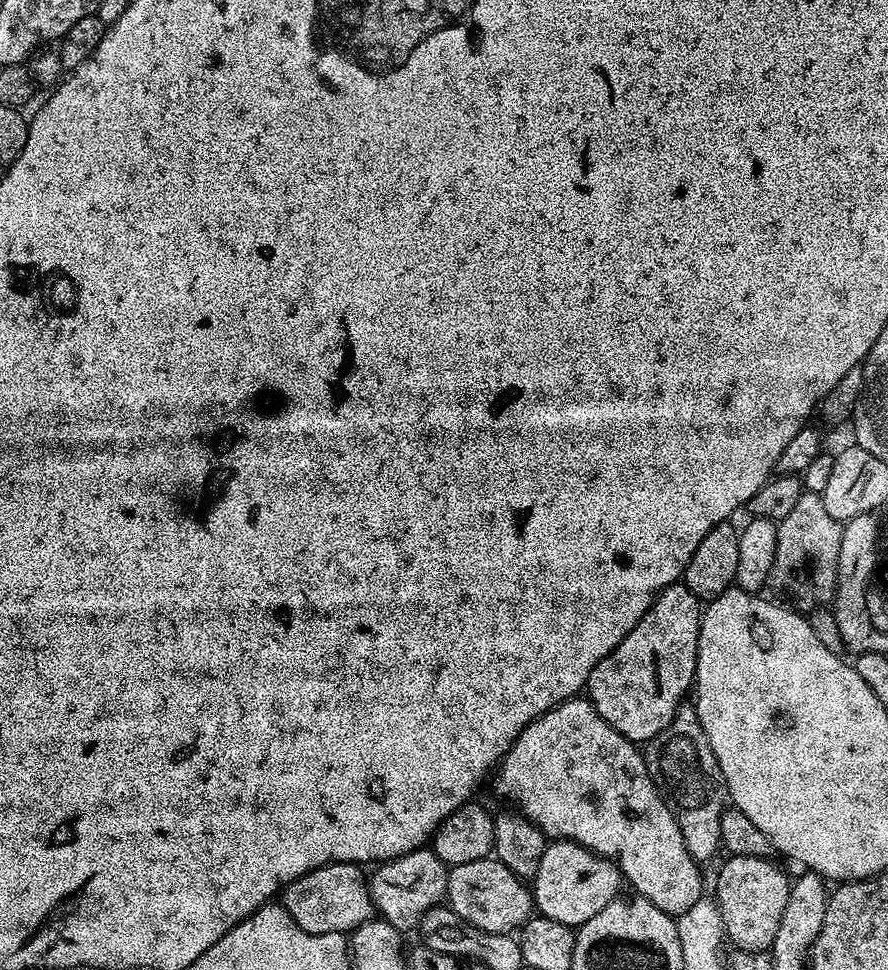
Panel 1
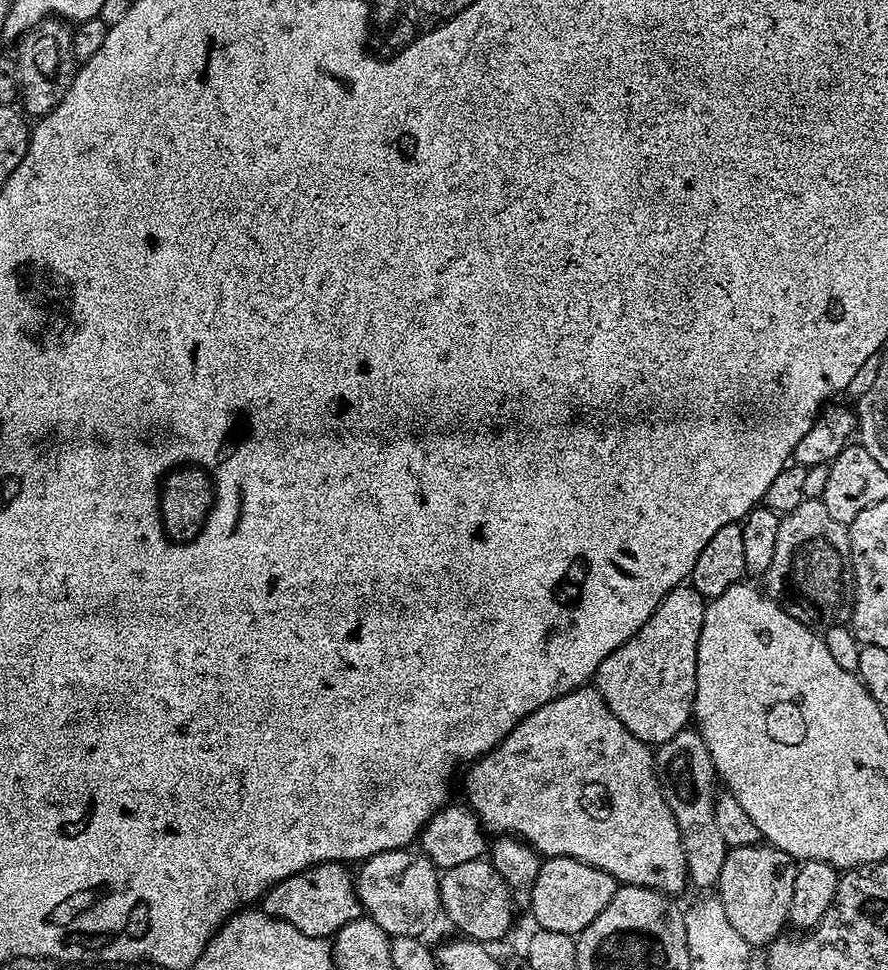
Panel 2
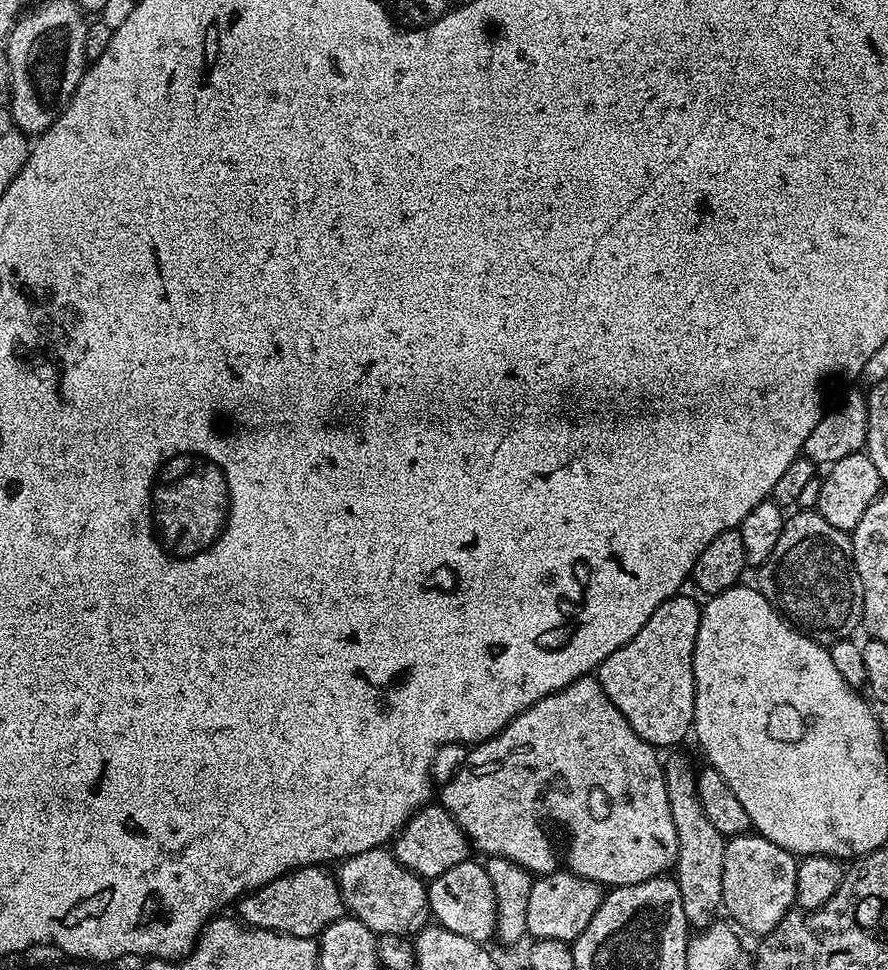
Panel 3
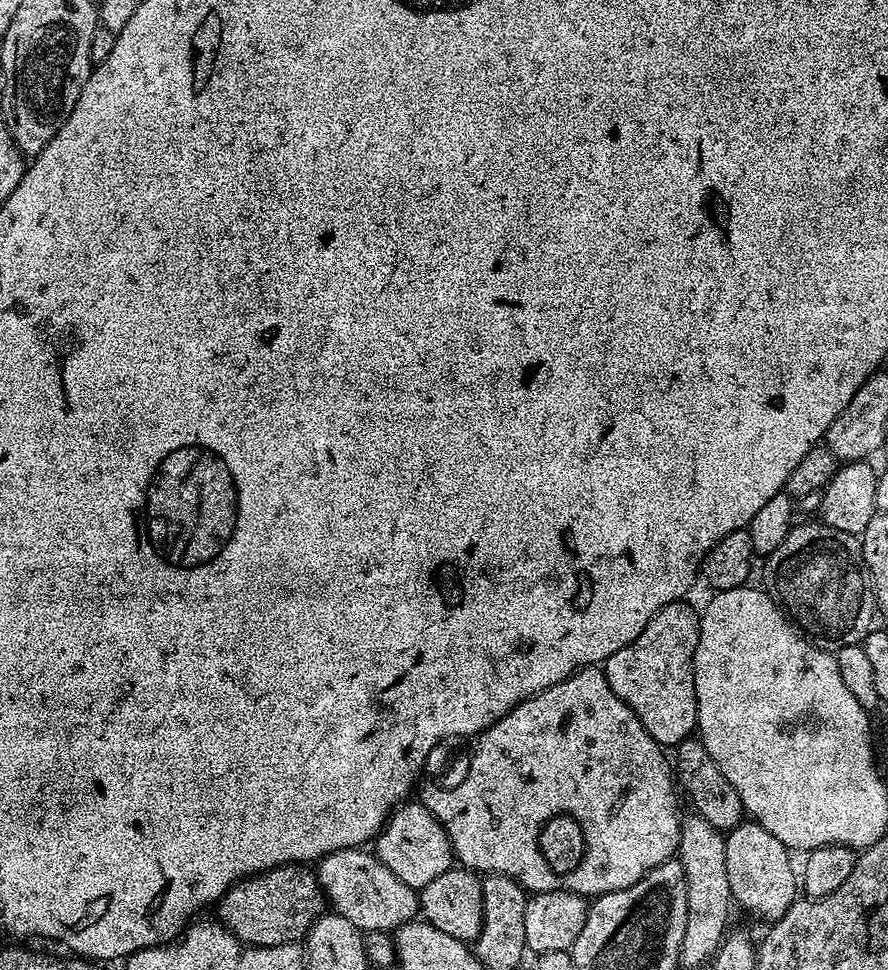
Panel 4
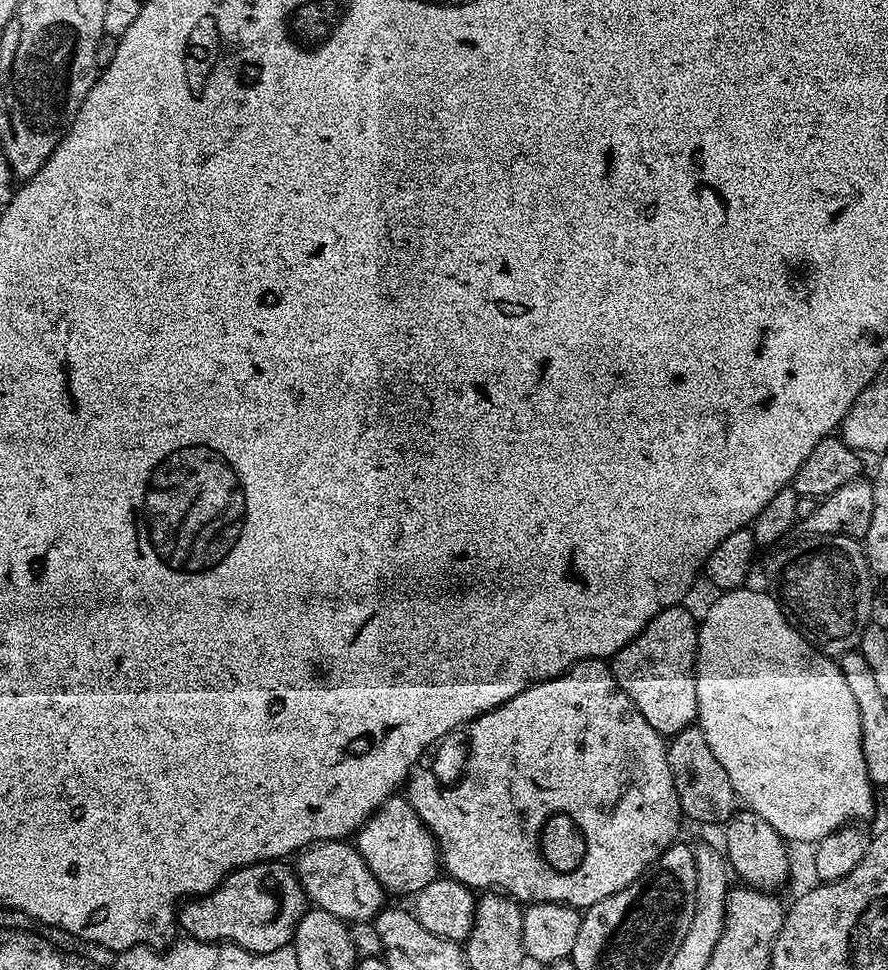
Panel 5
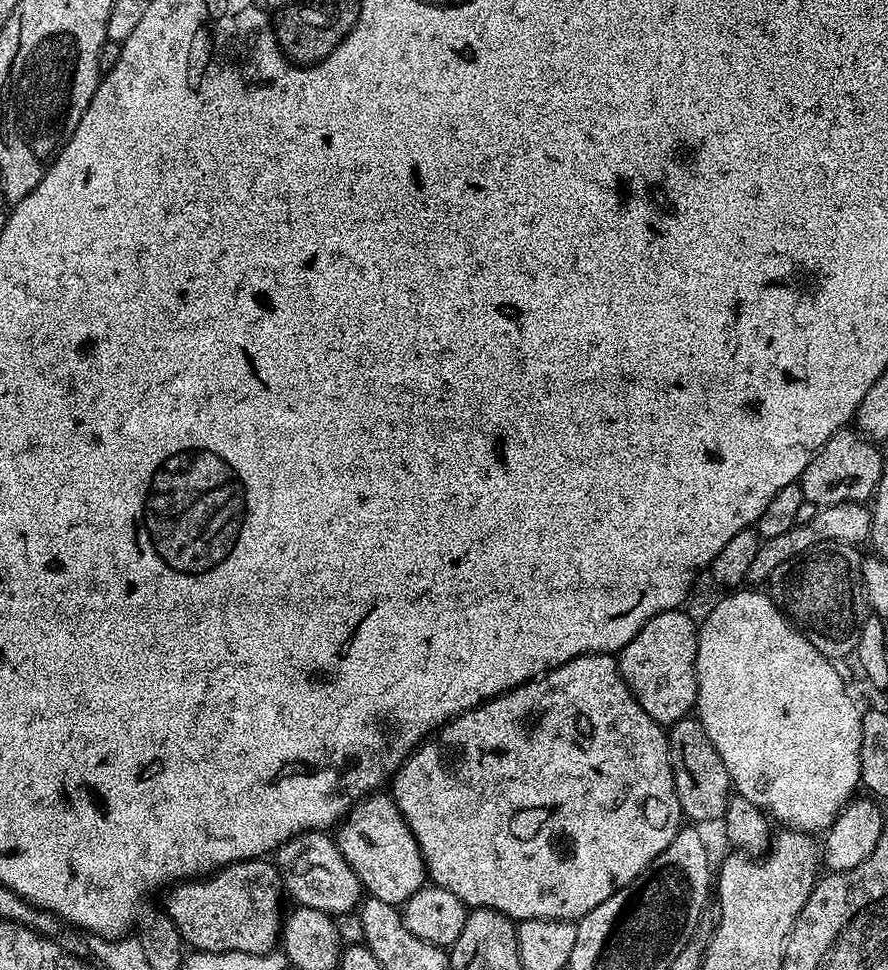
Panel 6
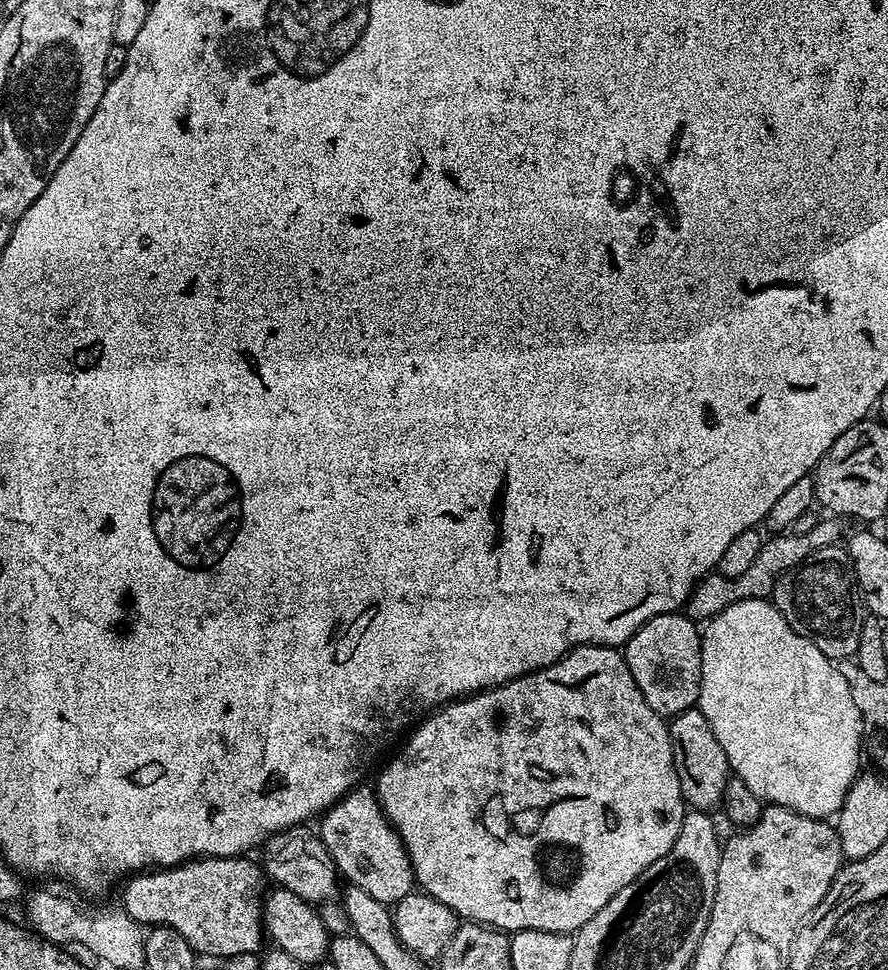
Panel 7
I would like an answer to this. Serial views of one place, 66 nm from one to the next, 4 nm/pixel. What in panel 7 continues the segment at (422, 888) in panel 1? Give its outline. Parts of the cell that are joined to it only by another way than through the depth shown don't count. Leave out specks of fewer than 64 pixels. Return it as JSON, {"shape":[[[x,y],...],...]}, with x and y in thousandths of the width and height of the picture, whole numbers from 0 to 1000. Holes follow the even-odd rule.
{"shape":[[[334,852],[321,858],[311,858],[296,871],[296,878],[295,894],[307,912],[327,918],[327,922],[346,928],[352,934],[359,934],[377,925],[374,923],[378,920],[381,908],[378,890],[352,855],[350,858],[347,852]]]}

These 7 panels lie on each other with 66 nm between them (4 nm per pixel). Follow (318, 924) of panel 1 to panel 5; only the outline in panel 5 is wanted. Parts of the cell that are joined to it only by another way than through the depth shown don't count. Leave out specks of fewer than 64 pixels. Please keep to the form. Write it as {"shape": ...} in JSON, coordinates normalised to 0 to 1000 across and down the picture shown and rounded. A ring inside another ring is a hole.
{"shape":[[[295,887],[259,900],[240,920],[213,927],[202,937],[202,956],[206,960],[208,957],[215,968],[267,973],[278,981],[304,984],[325,976],[349,929],[332,898],[322,892],[313,887]]]}

